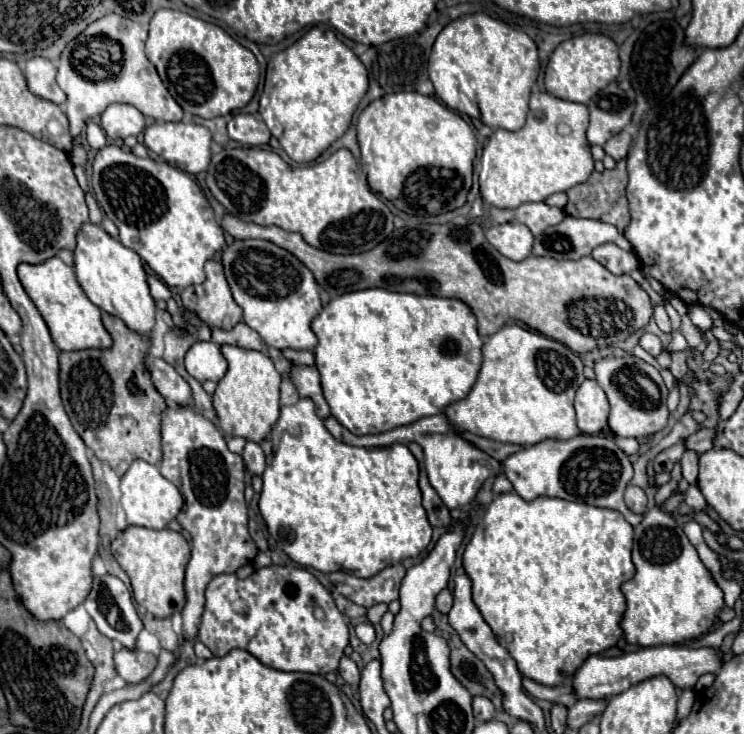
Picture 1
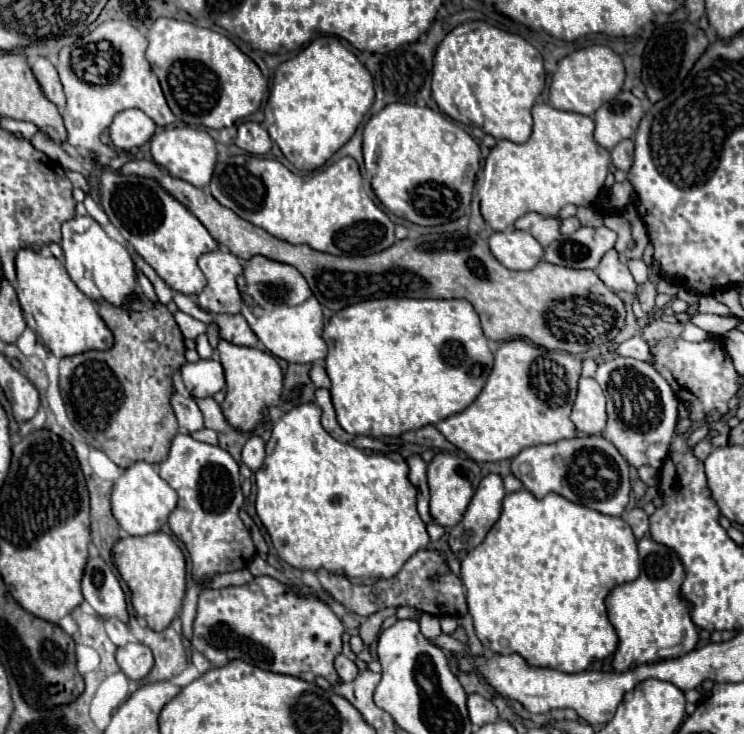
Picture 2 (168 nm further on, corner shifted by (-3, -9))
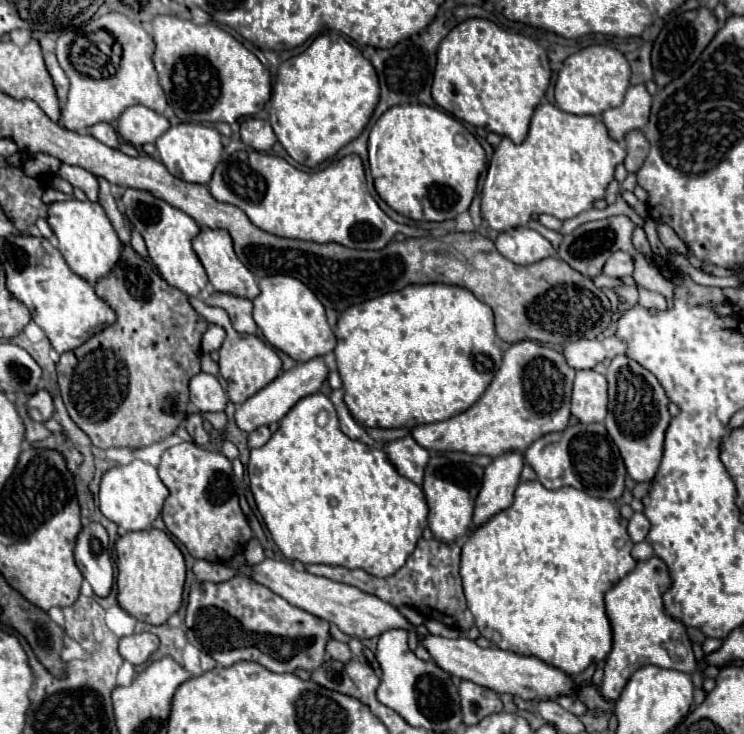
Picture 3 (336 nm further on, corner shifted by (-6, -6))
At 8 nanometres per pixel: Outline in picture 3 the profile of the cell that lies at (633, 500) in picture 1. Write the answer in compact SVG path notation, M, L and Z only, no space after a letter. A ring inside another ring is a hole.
M634 513L632 519L628 521L628 535L630 535L630 539L632 539L634 543L640 543L640 541L646 539L648 531L650 531L648 519L646 519L642 513Z

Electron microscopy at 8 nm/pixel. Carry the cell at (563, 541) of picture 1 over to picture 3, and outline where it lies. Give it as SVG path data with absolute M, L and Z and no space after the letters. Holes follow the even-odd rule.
M522 481L516 489L514 503L508 509L490 517L484 525L472 529L466 543L462 545L460 577L462 577L462 583L464 583L464 595L466 595L466 601L468 601L468 609L474 615L474 621L476 621L476 627L478 627L480 635L486 637L488 641L492 641L500 649L506 649L506 651L512 651L512 653L518 653L518 655L526 655L526 657L534 655L540 661L564 671L566 675L578 675L588 665L606 659L606 655L612 649L612 629L610 629L606 609L604 609L604 593L610 587L614 587L624 575L628 575L636 567L636 561L630 555L634 543L626 533L626 525L628 525L628 521L622 519L618 507L608 499L594 499L594 497L586 495L584 491L578 491L574 487L562 487L562 489L550 491L540 481Z

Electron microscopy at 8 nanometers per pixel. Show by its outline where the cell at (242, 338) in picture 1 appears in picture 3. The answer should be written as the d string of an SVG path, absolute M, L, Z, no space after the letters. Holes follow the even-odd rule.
M218 291L208 295L204 301L206 305L222 307L230 315L230 321L236 331L256 333L256 323L252 319L252 301L236 297L236 295L228 295L228 293L218 293Z

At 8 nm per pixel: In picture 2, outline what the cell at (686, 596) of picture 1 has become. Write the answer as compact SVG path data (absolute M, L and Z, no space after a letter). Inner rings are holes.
M651 536L639 540L641 576L633 582L615 586L607 596L609 620L619 636L619 648L613 658L613 668L623 672L639 664L653 664L667 658L679 658L691 652L699 642L699 628L691 620L691 602L681 596L685 578L683 562L667 546L659 546Z

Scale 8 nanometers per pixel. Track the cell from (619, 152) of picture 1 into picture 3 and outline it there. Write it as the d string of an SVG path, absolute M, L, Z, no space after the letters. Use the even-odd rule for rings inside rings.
M630 131L630 133L626 133L624 141L626 141L626 151L628 151L628 157L626 157L624 165L626 165L628 173L636 173L642 167L646 155L648 155L650 143L646 141L646 137L644 137L642 131Z

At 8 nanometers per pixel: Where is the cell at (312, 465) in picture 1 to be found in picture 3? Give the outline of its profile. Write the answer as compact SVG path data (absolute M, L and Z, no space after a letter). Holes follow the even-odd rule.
M322 393L302 397L280 421L280 429L266 445L250 451L250 489L264 523L286 559L306 563L340 565L364 569L376 577L394 575L414 551L416 541L428 525L428 505L422 489L402 477L386 459L382 449L354 441L340 431L336 409Z

